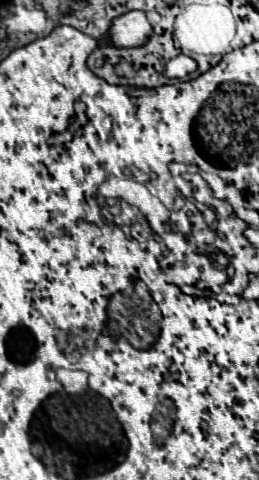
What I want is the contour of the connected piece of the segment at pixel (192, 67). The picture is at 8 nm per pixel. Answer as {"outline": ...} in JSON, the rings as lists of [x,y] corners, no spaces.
{"outline":[[[178,55],[174,59],[170,59],[166,63],[166,75],[168,77],[176,77],[176,79],[184,79],[186,75],[194,73],[198,69],[198,63],[194,59],[190,59],[188,55]]]}

